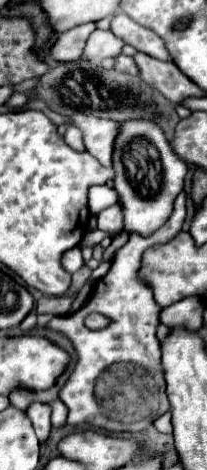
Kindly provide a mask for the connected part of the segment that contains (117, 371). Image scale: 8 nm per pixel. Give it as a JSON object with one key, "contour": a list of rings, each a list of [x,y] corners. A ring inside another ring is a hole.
{"contour":[[[185,193],[175,199],[173,215],[167,223],[149,237],[133,233],[125,247],[113,257],[111,271],[99,279],[87,307],[73,315],[53,317],[47,325],[71,337],[77,349],[77,367],[61,389],[61,401],[69,409],[69,425],[95,425],[107,431],[139,433],[153,425],[169,409],[165,395],[165,379],[161,367],[161,343],[155,335],[161,307],[155,305],[151,285],[141,277],[143,253],[149,247],[165,245],[173,239],[185,221]],[[99,313],[109,319],[109,325],[93,331],[85,327],[85,317]]]}

